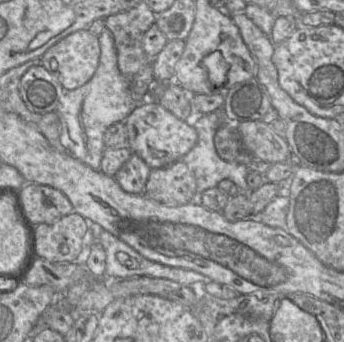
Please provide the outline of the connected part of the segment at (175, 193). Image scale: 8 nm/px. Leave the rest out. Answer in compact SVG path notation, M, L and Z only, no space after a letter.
M183 160L152 169L144 195L165 205L189 203L196 192L196 178Z

